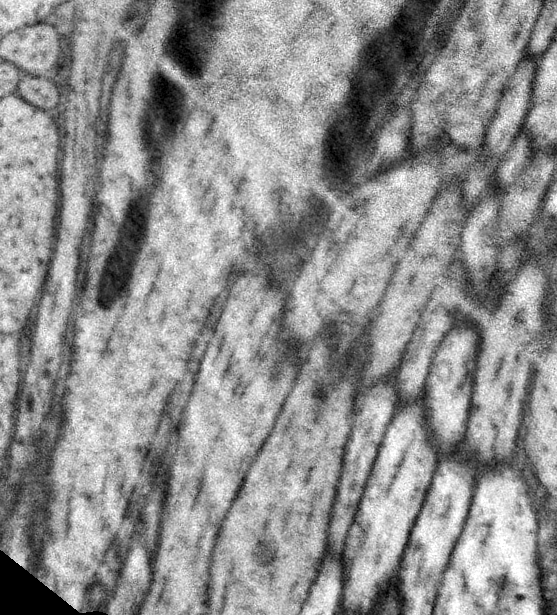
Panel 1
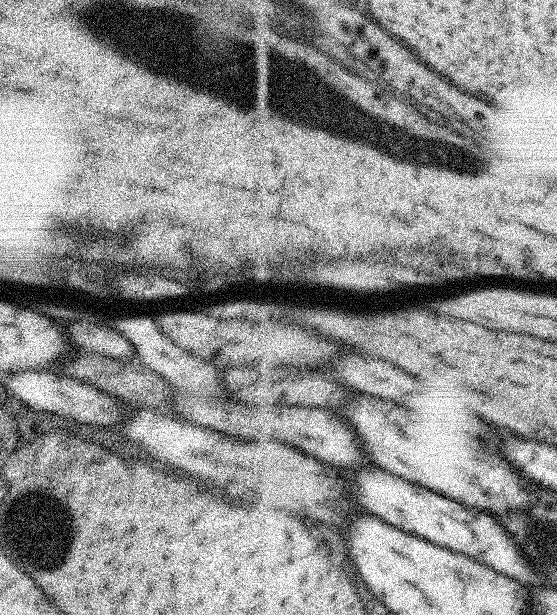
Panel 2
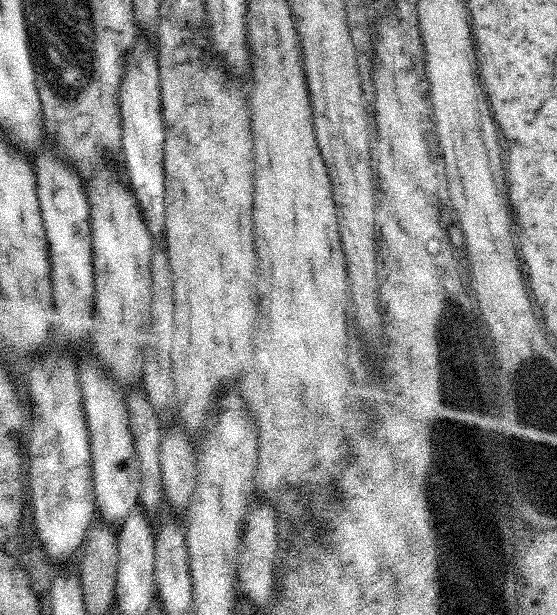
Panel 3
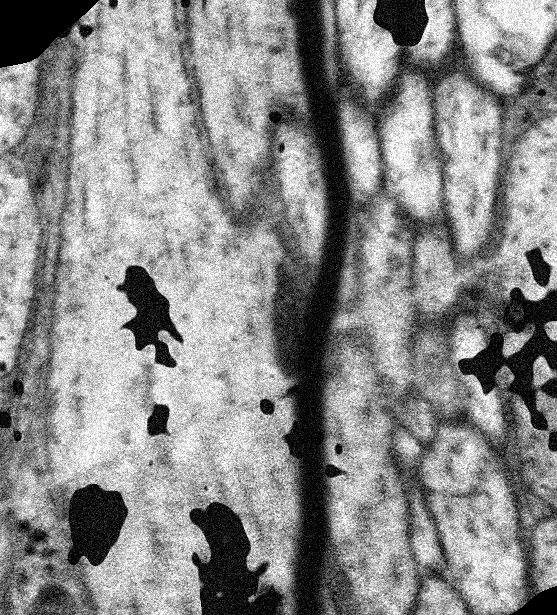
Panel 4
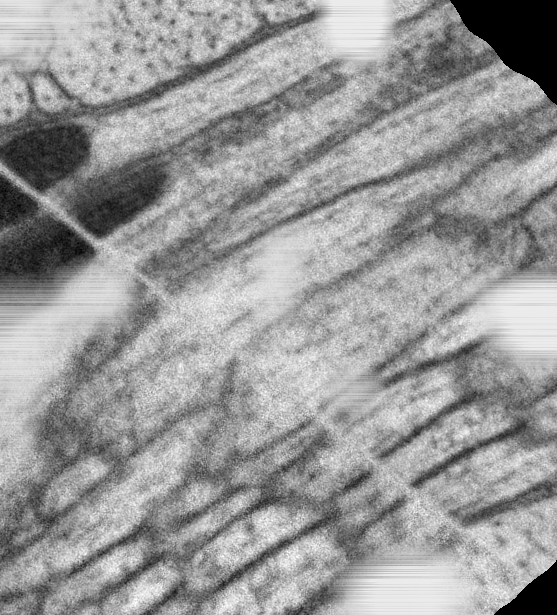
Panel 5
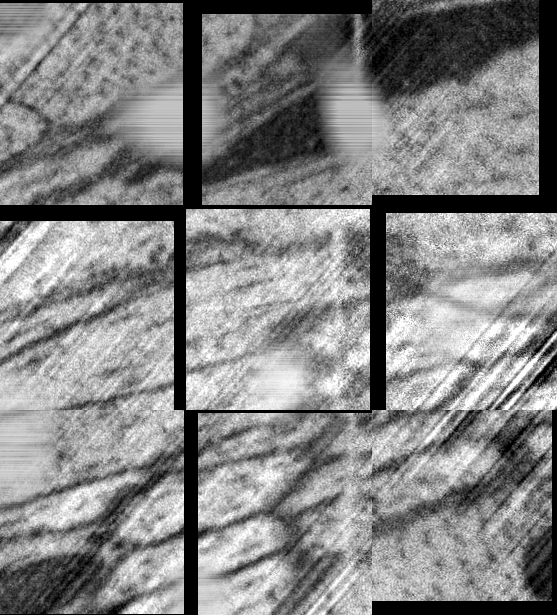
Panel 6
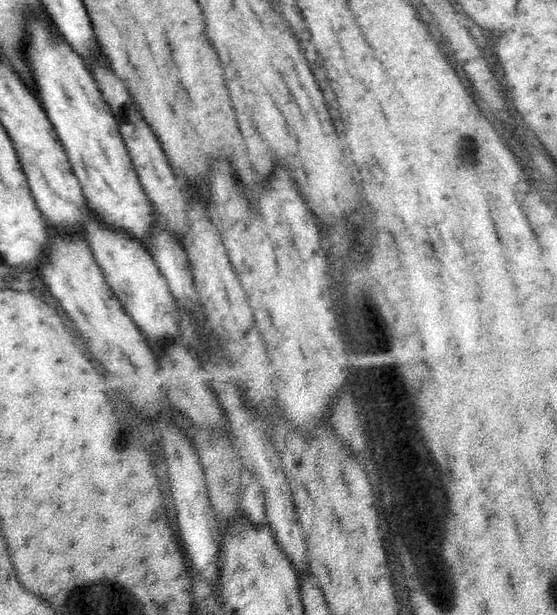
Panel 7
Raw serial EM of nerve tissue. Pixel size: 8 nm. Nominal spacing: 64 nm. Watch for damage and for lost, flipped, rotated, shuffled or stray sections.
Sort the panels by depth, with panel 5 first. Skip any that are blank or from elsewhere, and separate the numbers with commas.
5, 3, 6, 2, 1, 7, 4

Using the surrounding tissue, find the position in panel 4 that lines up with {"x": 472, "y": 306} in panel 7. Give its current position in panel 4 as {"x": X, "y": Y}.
{"x": 193, "y": 375}

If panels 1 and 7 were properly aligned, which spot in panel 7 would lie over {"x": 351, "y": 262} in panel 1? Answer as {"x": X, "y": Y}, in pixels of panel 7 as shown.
{"x": 304, "y": 328}

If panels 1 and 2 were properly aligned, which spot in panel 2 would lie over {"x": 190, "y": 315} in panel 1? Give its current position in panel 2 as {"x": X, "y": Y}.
{"x": 442, "y": 242}

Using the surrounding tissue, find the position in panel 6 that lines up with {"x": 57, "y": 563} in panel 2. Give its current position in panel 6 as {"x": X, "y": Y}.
{"x": 543, "y": 588}

